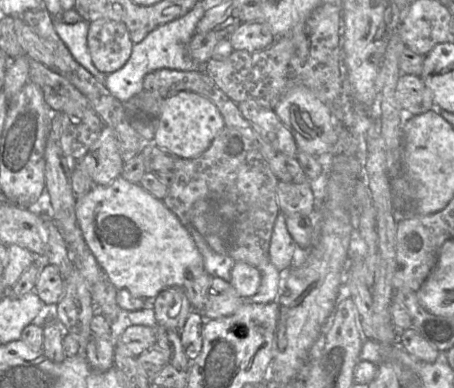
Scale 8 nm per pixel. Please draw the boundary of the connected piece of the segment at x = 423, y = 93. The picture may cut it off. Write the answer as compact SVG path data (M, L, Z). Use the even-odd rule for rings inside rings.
M403 74L399 77L395 98L407 116L415 116L434 108L433 95L420 76Z

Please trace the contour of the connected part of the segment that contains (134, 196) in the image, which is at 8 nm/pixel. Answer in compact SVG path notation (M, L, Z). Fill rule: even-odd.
M121 176L117 177L109 184L96 185L88 194L77 198L75 212L83 237L101 268L106 272L110 281L117 289L127 289L133 296L143 299L155 299L158 294L169 287L184 287L186 268L189 266L204 266L203 257L191 234L189 233L187 227L180 222L178 217L164 204L162 200L155 198L140 184L131 183Z

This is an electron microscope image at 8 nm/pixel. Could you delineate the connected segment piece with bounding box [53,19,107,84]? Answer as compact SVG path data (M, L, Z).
M82 19L75 24L55 22L53 27L57 35L67 46L73 58L87 69L97 80L105 84L107 74L100 72L93 64L87 45L90 22Z

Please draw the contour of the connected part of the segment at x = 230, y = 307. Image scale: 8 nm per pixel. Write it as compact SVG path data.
M212 277L206 304L201 312L205 319L216 319L233 315L246 301L230 282Z

